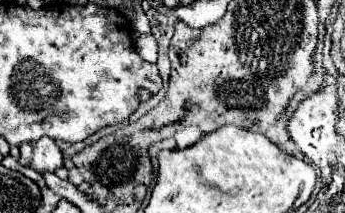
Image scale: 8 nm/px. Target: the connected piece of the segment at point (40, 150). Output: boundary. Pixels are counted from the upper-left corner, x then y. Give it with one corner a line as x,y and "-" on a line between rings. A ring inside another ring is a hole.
42,137
20,147
20,165
26,165
38,173
54,173
62,167
62,153
50,137

